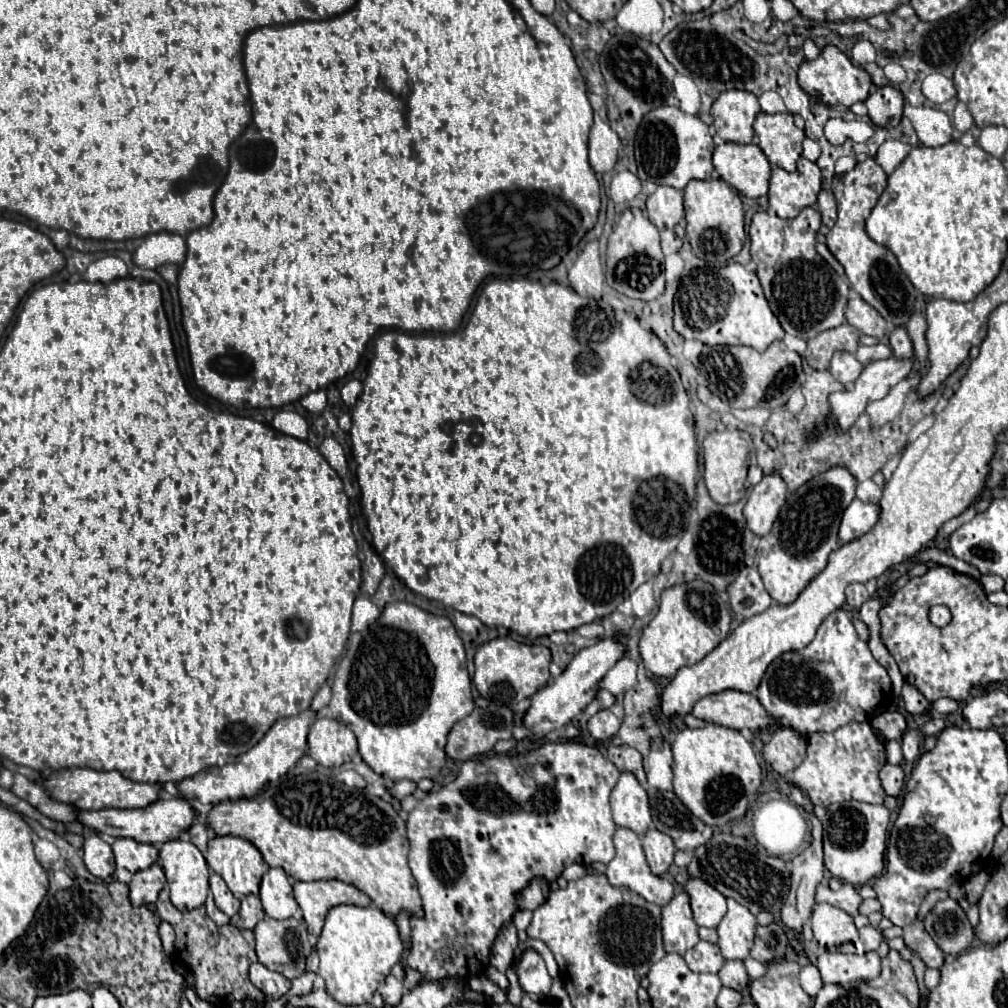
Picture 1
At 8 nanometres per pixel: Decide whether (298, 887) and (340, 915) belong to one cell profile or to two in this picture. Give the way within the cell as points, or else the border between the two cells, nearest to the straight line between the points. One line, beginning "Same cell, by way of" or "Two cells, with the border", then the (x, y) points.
Two cells, with the border (315, 940), (321, 935), (325, 918), (331, 908), (340, 905), (370, 906)

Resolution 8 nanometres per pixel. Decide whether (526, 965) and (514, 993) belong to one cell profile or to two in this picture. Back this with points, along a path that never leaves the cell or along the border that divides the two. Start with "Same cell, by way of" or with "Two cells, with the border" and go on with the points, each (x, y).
Two cells, with the border (513, 965), (515, 967), (518, 983), (521, 985), (523, 992)

